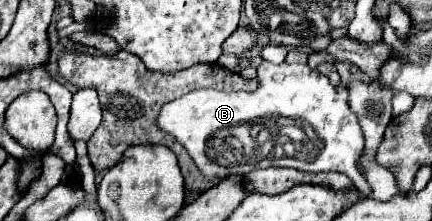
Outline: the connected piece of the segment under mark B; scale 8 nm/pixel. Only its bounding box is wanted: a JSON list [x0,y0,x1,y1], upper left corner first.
[156,63,370,187]

